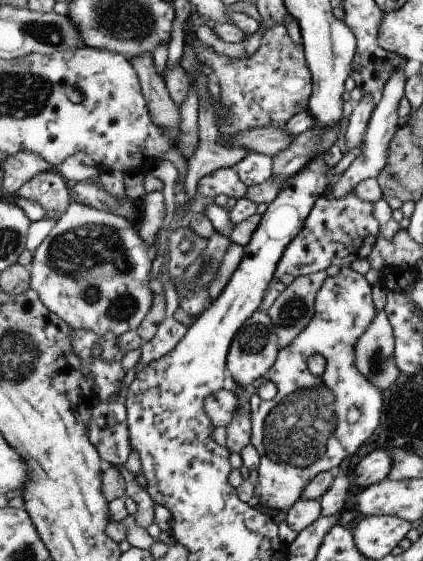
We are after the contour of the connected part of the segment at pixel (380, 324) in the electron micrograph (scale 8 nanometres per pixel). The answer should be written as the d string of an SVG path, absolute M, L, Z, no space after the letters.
M383 310L377 311L354 345L354 366L370 384L384 390L401 373L393 357L393 330Z

